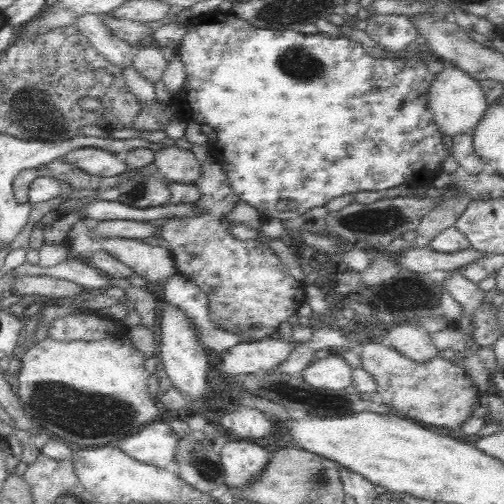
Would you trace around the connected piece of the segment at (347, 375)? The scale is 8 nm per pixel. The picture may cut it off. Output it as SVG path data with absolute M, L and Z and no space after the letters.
M342 354L314 358L299 376L302 377L302 383L317 390L351 390L352 367Z

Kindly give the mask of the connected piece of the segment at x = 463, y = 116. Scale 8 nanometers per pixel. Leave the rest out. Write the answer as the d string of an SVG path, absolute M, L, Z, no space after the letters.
M447 64L442 72L435 75L429 90L429 109L434 117L434 125L440 131L442 138L454 138L459 134L473 134L479 122L483 119L489 104L479 81L463 70Z

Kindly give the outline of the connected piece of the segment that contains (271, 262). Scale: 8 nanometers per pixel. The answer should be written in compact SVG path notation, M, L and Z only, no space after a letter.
M192 145L191 151L196 155L200 163L200 176L192 185L200 192L200 198L194 205L194 212L190 216L172 216L160 221L160 237L168 242L168 249L173 254L175 266L179 275L188 278L202 292L206 293L208 299L208 317L212 324L224 329L226 332L240 335L242 342L265 339L276 333L282 322L290 319L290 316L297 317L298 311L302 309L302 302L306 298L304 282L294 279L288 273L288 269L280 263L278 257L268 248L259 248L248 241L240 240L232 229L239 223L230 221L228 214L232 212L240 200L232 193L225 169L218 163L212 162L209 156L209 149L199 145Z

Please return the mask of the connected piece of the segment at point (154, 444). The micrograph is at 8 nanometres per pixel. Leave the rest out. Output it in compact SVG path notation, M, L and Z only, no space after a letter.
M152 422L148 426L144 426L142 430L134 432L134 436L124 438L120 442L120 451L127 454L129 458L142 462L148 466L154 466L159 469L166 469L168 465L174 462L178 436L173 432L170 426L162 422Z

